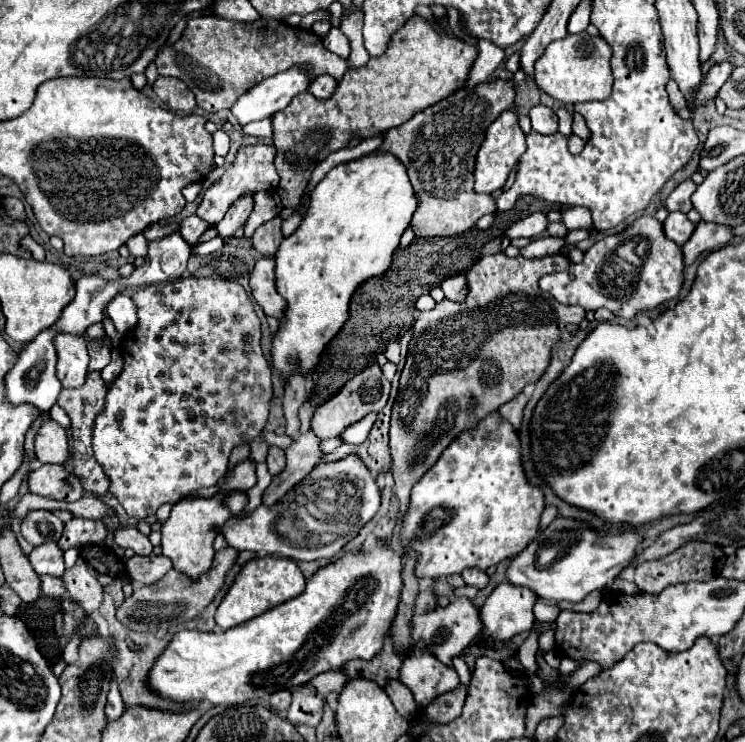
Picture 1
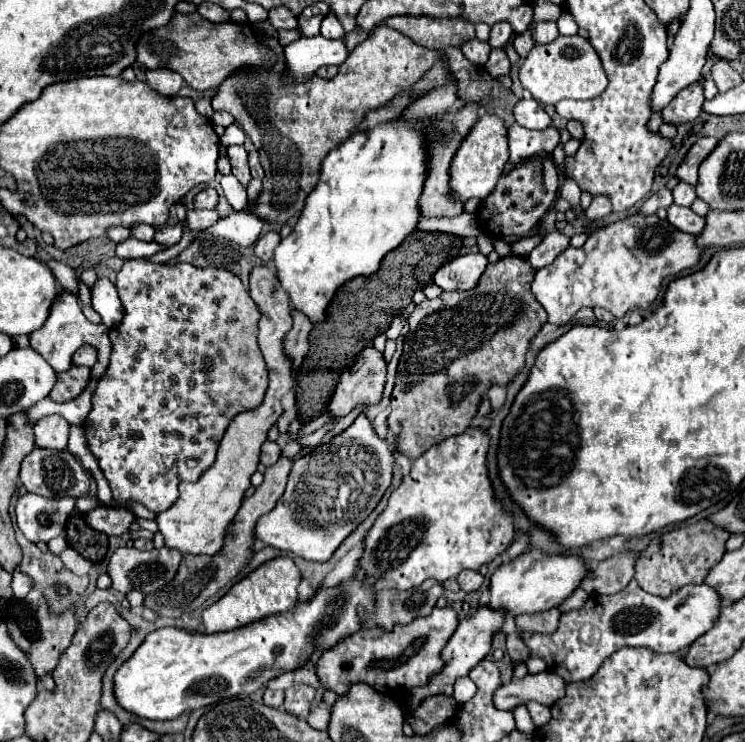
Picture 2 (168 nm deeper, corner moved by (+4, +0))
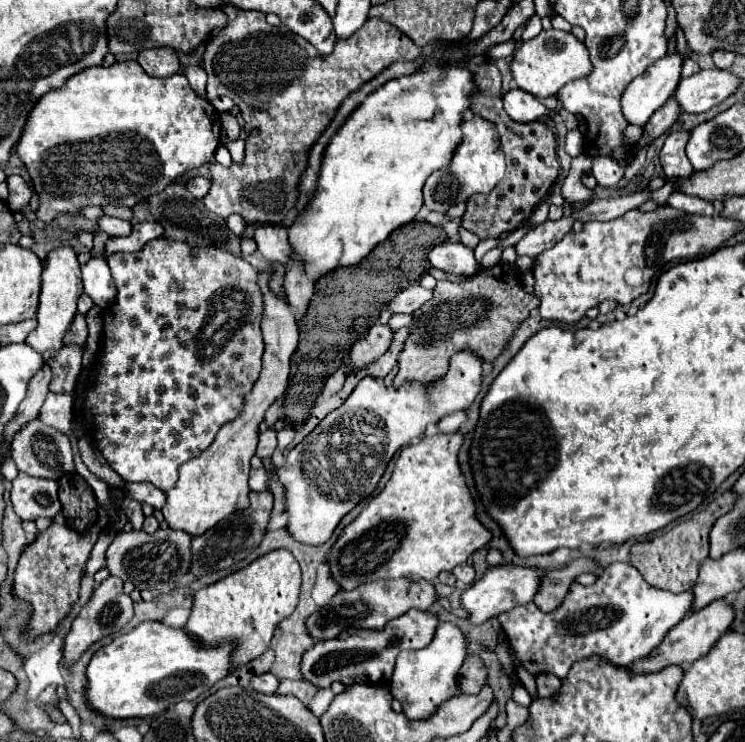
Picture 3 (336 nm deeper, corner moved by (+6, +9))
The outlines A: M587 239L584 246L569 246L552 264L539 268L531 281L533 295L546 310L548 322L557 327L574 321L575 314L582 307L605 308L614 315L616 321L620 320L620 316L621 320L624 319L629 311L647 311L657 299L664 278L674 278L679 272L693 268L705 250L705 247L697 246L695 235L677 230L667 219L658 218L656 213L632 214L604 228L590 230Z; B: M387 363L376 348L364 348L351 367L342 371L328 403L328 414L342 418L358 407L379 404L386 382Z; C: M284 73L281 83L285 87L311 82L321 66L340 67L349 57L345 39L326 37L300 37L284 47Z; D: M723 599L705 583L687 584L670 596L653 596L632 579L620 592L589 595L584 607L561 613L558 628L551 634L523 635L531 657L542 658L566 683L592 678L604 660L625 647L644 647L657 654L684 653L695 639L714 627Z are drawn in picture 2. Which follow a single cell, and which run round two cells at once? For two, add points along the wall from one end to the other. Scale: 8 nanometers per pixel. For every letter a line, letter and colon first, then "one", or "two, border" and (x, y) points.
A: one
B: one
C: one
D: one

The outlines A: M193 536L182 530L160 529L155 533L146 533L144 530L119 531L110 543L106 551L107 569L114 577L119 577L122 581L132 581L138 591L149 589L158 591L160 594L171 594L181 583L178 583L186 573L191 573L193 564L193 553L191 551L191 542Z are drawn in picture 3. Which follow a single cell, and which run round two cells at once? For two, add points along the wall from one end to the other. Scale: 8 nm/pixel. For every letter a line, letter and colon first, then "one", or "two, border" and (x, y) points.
A: one

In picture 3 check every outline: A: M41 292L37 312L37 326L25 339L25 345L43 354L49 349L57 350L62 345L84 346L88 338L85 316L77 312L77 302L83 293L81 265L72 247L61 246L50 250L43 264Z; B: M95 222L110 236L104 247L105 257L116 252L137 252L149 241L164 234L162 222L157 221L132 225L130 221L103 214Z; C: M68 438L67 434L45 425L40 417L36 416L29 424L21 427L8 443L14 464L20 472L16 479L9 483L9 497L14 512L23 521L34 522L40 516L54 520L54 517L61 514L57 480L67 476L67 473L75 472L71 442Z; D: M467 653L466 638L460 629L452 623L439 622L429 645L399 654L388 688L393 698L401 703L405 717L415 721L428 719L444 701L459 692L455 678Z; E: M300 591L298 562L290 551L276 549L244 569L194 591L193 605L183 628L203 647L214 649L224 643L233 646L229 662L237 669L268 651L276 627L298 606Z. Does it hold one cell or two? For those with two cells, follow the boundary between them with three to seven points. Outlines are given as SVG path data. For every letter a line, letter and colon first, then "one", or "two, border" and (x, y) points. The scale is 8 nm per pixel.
A: two, border (76, 311), (74, 318), (62, 337), (63, 343)
B: two, border (133, 225), (131, 231), (126, 235), (110, 236)
C: two, border (20, 472), (38, 476), (56, 481)
D: one
E: one

